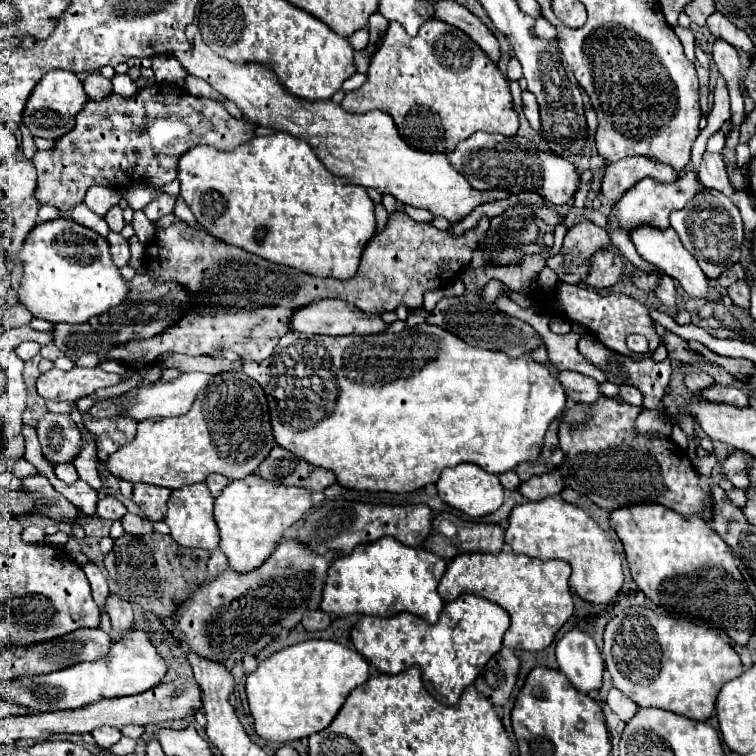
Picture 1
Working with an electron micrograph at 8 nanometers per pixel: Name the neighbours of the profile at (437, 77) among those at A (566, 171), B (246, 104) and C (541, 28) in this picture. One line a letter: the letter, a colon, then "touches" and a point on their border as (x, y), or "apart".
A: touches (477, 132)
B: touches (396, 128)
C: apart

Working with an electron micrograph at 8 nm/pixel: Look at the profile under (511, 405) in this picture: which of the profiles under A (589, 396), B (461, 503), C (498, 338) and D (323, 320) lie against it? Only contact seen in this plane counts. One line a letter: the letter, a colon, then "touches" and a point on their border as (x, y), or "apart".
A: touches (560, 383)
B: touches (466, 462)
C: touches (474, 345)
D: touches (346, 335)

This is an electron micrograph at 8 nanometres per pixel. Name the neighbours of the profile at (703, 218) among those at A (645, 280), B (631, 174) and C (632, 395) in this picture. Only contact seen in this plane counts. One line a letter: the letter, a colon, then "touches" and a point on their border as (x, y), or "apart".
A: apart
B: apart
C: apart

